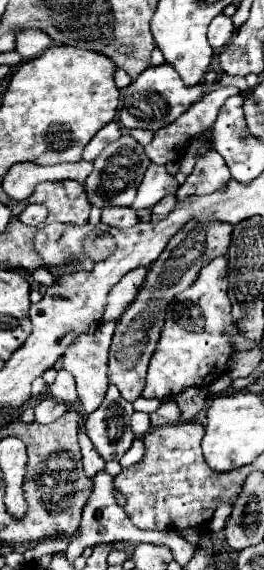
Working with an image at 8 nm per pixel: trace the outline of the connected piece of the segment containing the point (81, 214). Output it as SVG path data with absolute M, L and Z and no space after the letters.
M58 180L55 186L52 184L44 186L44 183L40 183L26 201L26 204L33 203L46 206L48 210L46 224L52 222L86 224L92 206L86 198L84 184L72 180Z

